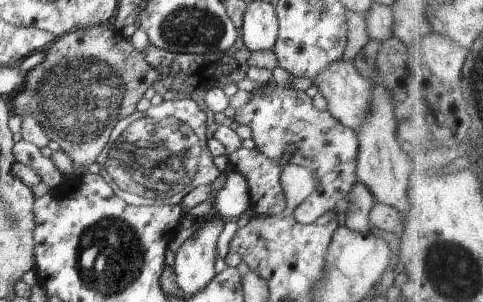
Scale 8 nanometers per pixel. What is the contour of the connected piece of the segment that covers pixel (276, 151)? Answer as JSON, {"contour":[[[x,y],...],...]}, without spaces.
{"contour":[[[271,82],[258,83],[251,92],[250,101],[238,107],[234,117],[239,125],[247,125],[251,129],[257,151],[269,159],[282,159],[287,147],[293,147],[288,163],[311,169],[315,173],[317,187],[293,212],[295,221],[301,225],[312,224],[324,214],[335,213],[337,201],[346,199],[358,182],[355,167],[359,151],[357,135],[327,110],[320,111],[313,107],[311,99],[303,90],[281,87]]]}

